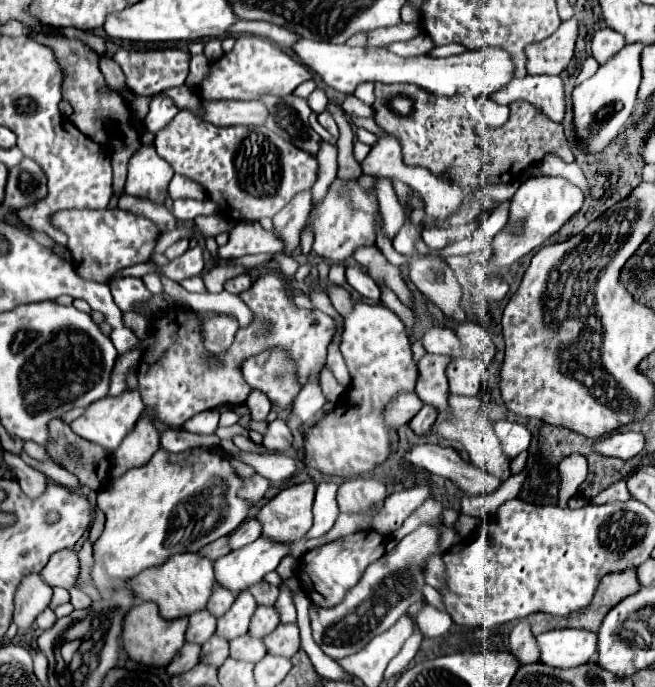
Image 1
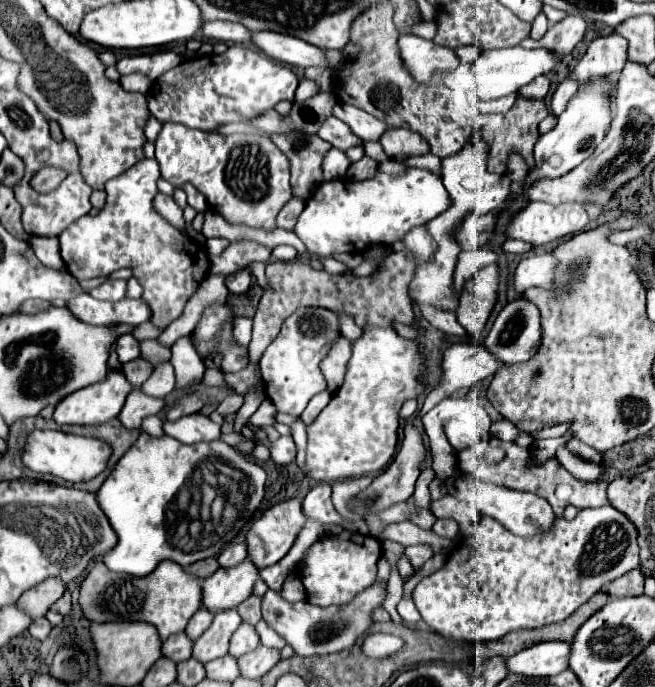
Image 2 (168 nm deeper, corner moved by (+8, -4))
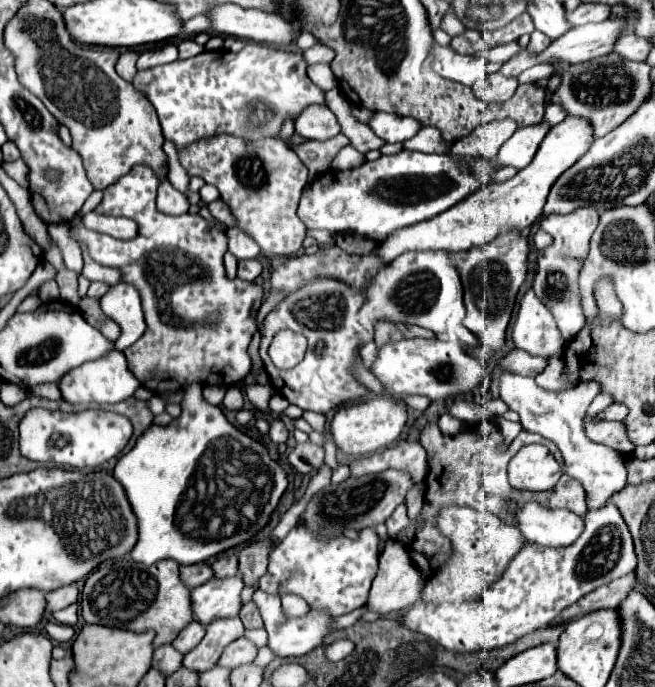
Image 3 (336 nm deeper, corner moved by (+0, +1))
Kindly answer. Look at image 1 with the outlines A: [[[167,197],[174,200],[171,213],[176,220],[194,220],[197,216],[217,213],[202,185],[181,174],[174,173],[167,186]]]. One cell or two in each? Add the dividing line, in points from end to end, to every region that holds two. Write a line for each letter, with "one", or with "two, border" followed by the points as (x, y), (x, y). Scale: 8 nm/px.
A: two, border (207, 199), (181, 197), (174, 200)

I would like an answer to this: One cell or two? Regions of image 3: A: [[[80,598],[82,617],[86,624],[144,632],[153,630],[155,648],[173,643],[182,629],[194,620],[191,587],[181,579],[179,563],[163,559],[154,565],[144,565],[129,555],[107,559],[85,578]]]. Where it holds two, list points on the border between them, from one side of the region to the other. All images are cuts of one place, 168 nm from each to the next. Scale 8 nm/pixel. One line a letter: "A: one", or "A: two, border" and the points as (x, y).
A: one

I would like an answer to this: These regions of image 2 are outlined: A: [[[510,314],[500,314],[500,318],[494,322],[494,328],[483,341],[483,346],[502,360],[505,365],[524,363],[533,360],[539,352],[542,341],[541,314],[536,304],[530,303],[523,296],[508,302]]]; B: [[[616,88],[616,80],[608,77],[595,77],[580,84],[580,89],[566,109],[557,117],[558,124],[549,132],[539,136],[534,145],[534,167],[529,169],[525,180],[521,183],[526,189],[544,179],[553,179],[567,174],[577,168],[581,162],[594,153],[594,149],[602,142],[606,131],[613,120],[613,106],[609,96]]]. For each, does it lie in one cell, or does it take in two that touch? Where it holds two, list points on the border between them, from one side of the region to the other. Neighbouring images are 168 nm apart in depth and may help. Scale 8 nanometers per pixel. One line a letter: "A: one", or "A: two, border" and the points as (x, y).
A: one
B: one

